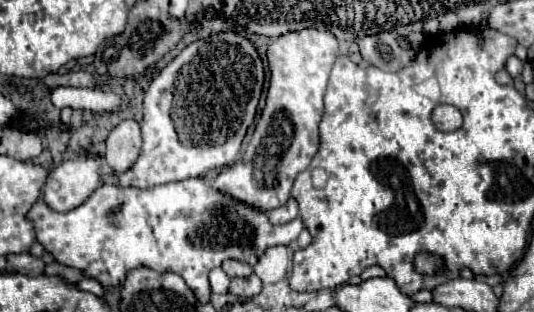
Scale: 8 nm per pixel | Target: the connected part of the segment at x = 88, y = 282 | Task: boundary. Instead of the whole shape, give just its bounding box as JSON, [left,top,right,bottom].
[78,278,106,296]

